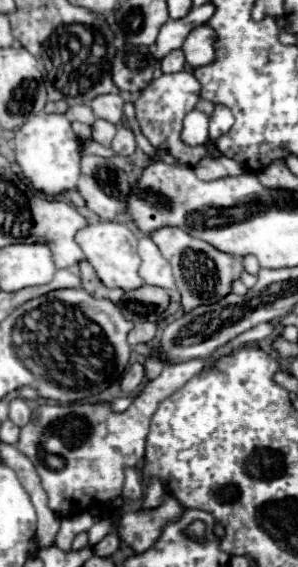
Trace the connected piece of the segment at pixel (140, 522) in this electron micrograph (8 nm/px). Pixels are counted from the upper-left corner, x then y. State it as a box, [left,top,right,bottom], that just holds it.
[117,495,183,551]

